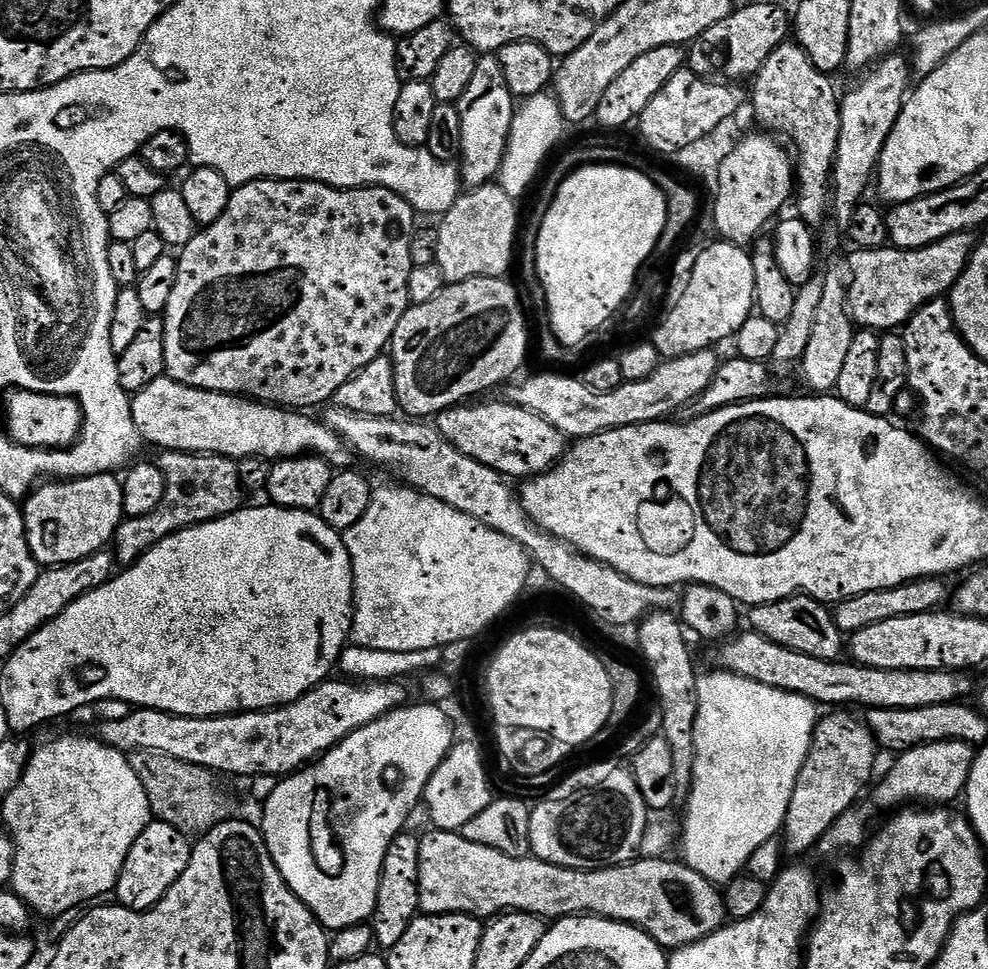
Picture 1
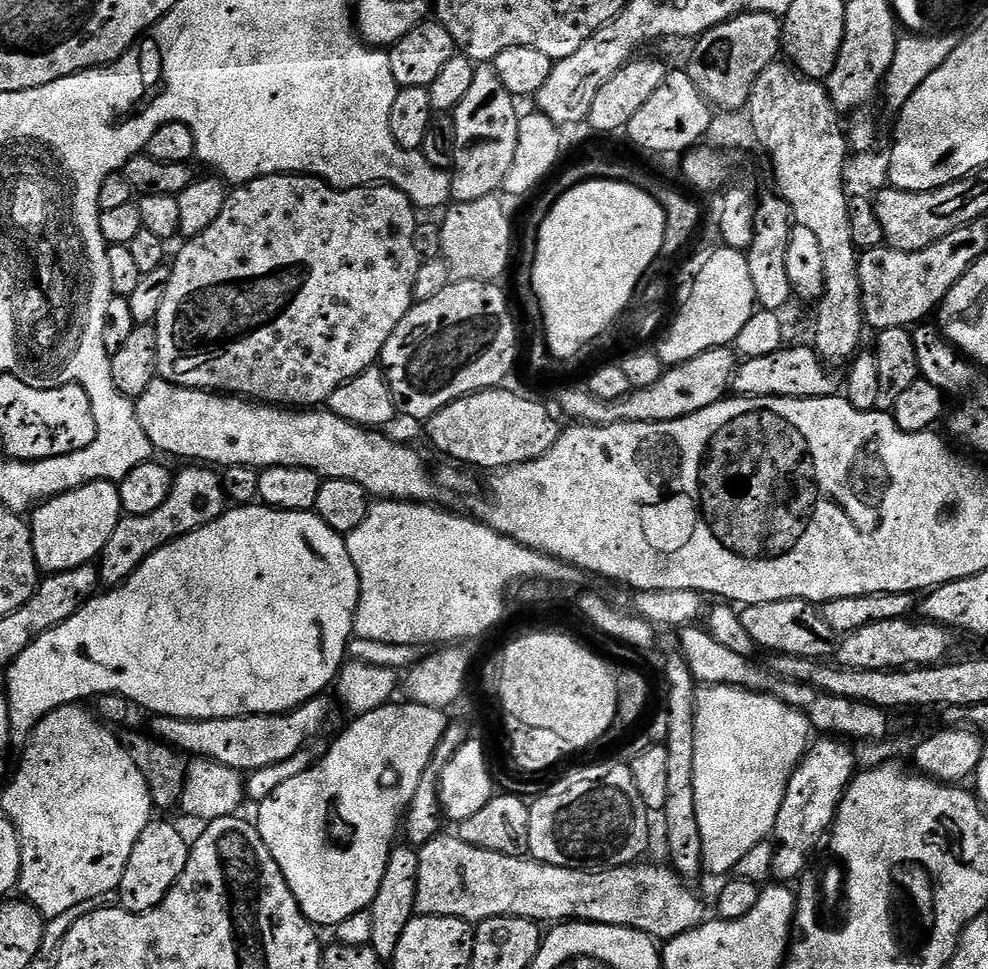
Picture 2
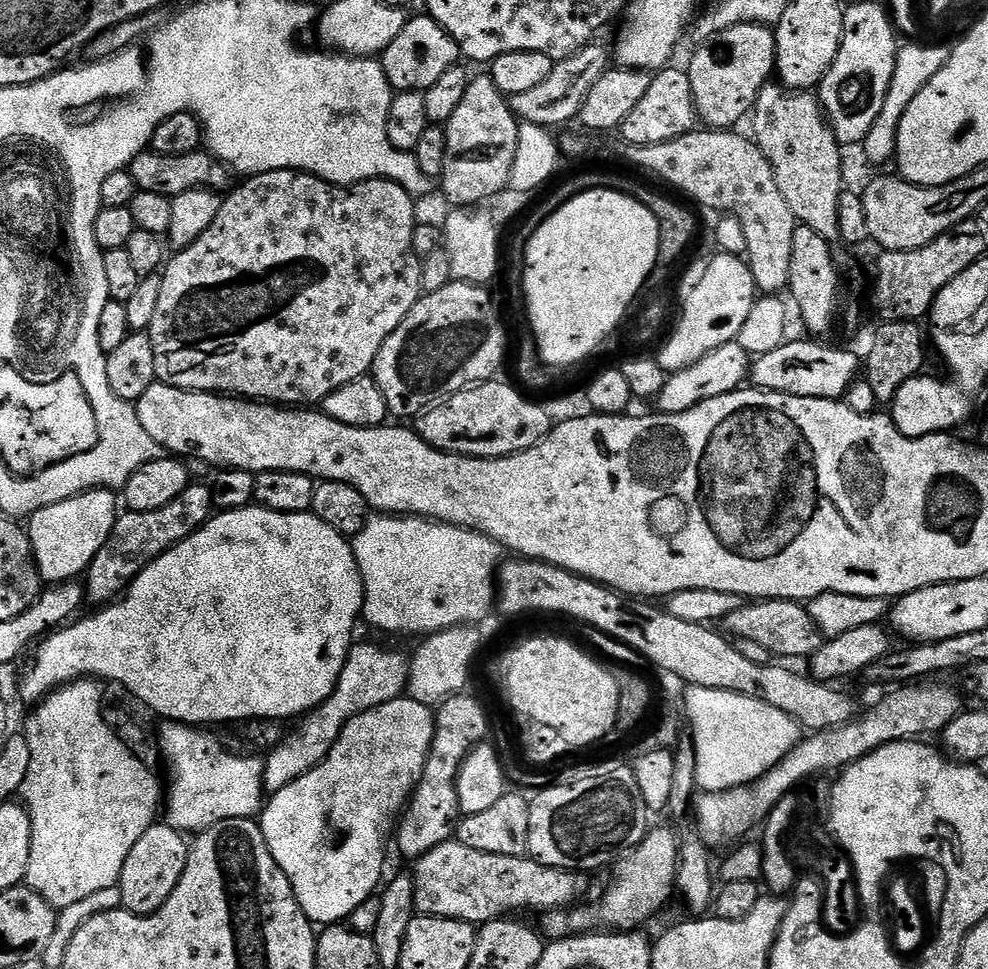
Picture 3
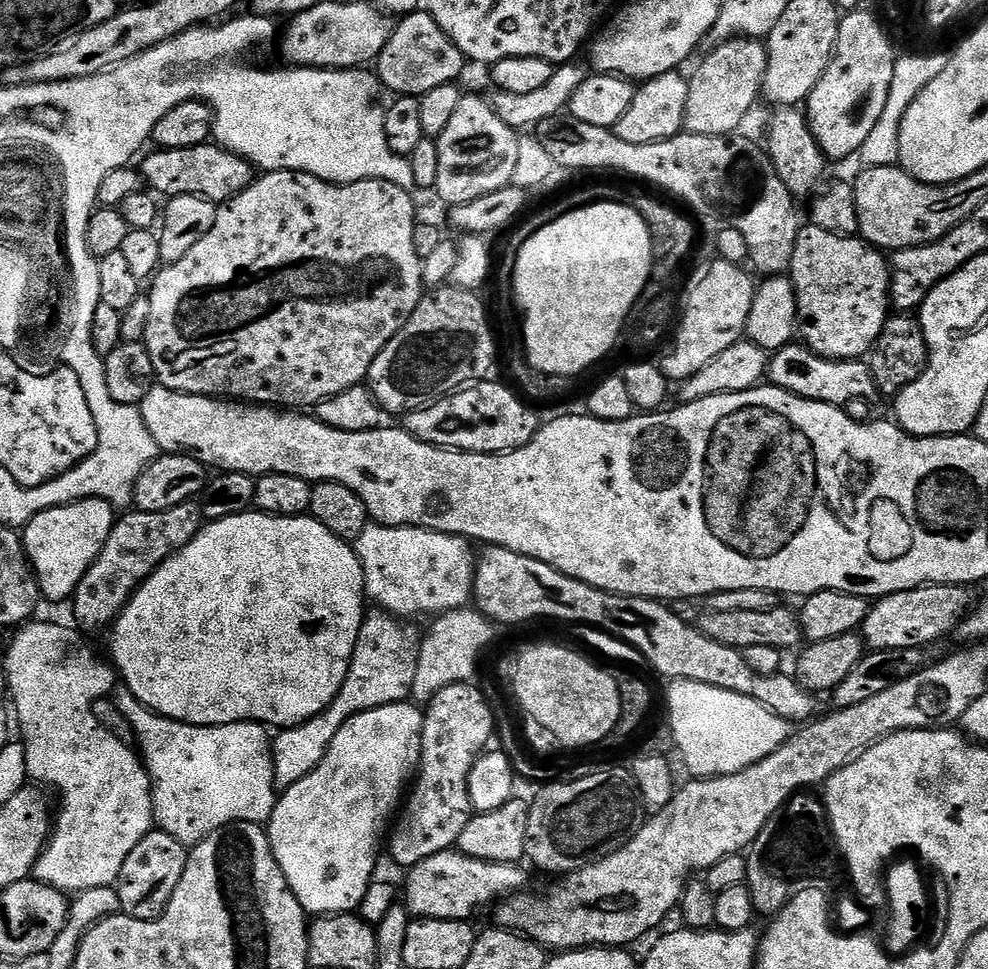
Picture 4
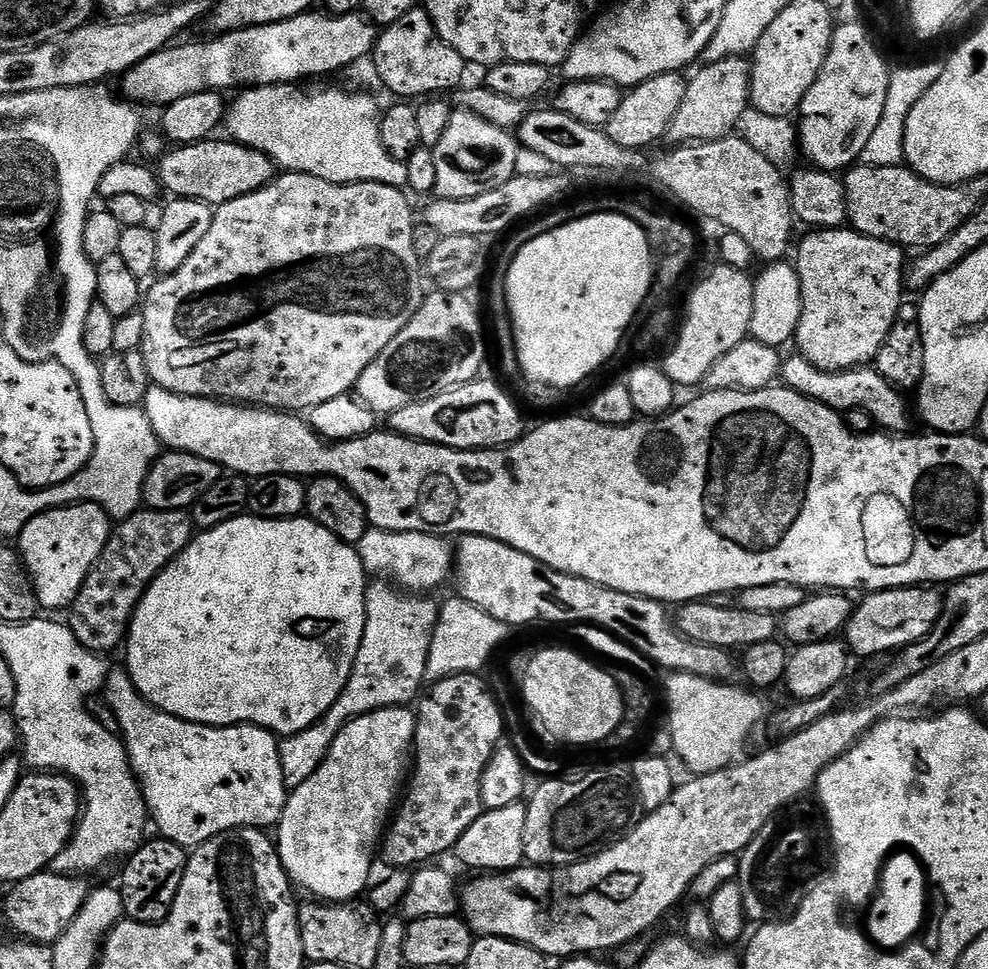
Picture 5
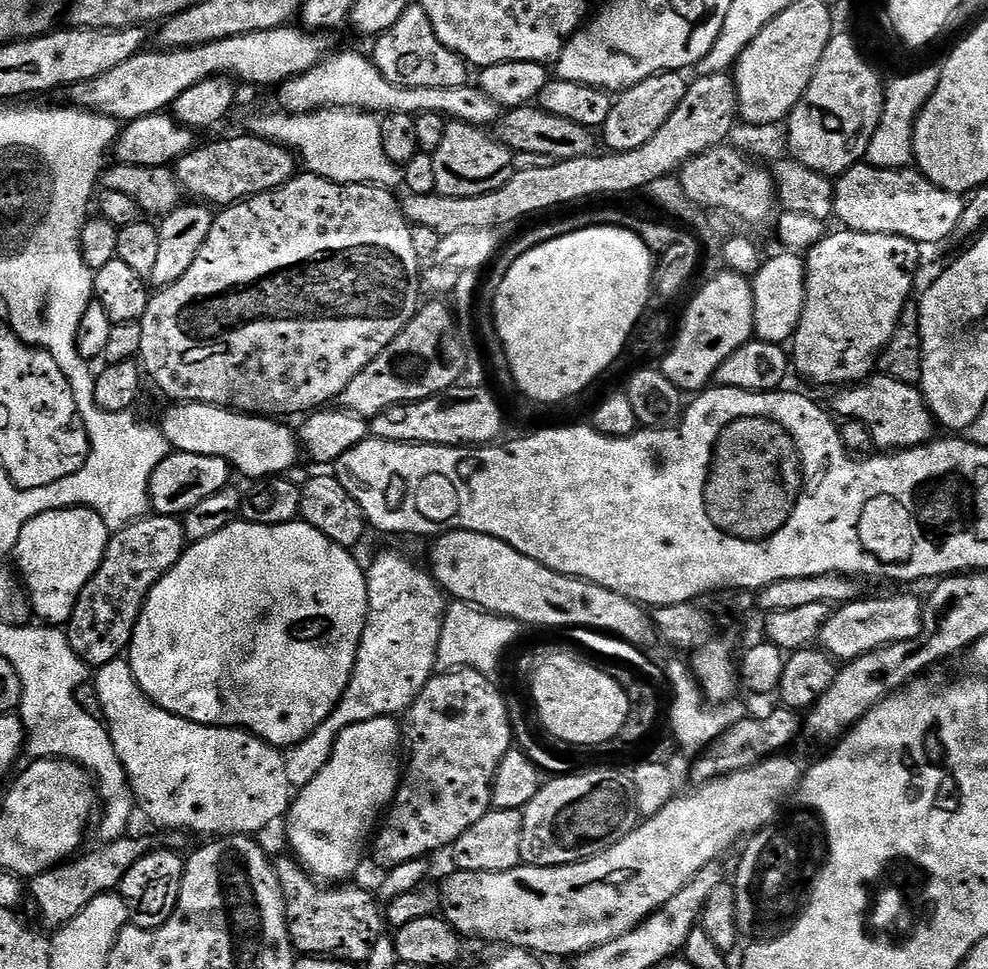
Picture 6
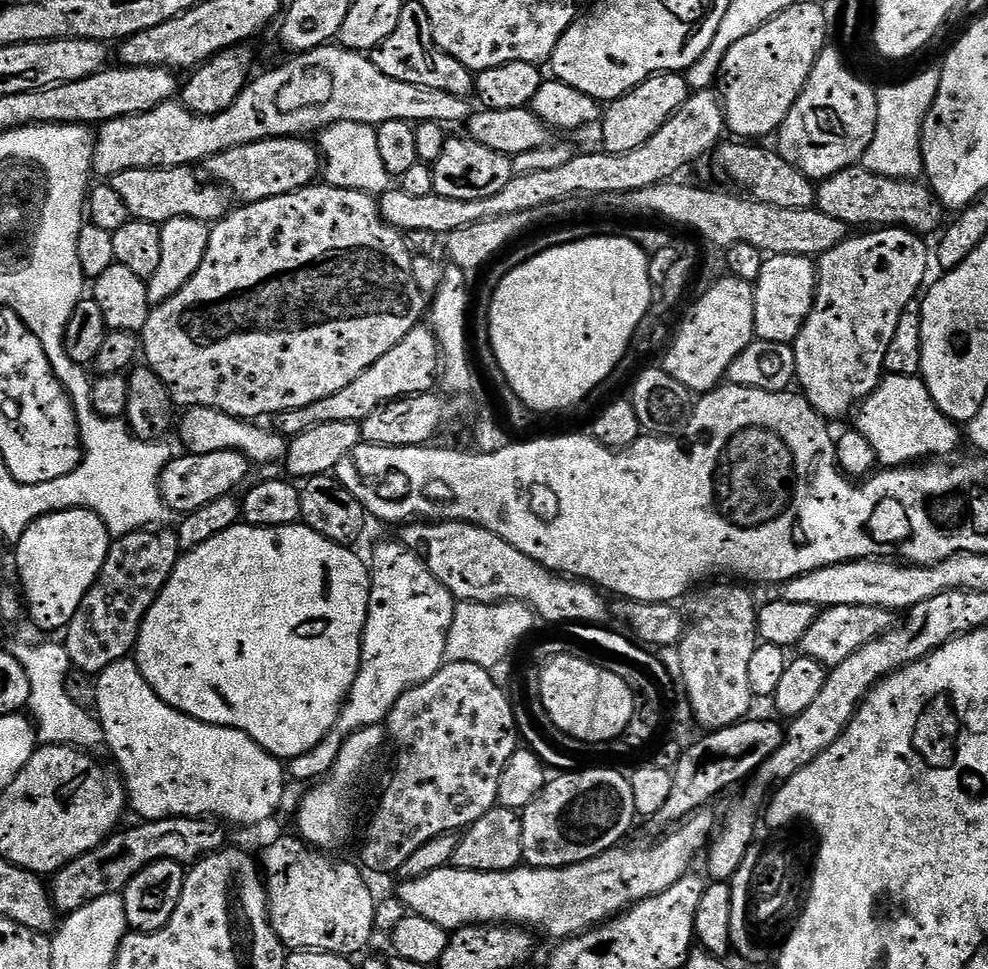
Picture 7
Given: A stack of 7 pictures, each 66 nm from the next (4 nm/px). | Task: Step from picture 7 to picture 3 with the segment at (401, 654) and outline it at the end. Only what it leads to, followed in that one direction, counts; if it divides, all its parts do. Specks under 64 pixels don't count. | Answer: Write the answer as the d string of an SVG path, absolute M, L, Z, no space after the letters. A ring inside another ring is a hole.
M353 643L348 651L342 674L326 702L322 702L299 721L300 729L283 737L264 760L264 791L271 794L286 790L290 782L298 782L302 774L310 774L334 750L342 730L354 719L373 712L386 702L394 702L405 695L408 687L409 661L396 652L383 652L372 644Z

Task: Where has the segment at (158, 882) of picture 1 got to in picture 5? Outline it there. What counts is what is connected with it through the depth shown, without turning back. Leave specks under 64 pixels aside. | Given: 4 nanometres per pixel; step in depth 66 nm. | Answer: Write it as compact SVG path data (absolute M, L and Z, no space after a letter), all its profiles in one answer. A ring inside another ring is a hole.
M163 838L149 839L141 843L135 852L123 861L118 887L124 903L124 916L140 924L157 924L170 914L178 886L182 886L182 874L188 865L189 853L181 844Z

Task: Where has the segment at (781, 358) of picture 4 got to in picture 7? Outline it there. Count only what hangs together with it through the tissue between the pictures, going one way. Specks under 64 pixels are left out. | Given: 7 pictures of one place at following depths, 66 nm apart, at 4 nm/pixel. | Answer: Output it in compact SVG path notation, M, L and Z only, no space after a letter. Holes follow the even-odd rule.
M885 375L880 385L854 409L855 431L862 433L874 446L877 465L885 469L903 468L933 458L948 458L962 440L962 428L942 414L930 398L930 390L920 376Z

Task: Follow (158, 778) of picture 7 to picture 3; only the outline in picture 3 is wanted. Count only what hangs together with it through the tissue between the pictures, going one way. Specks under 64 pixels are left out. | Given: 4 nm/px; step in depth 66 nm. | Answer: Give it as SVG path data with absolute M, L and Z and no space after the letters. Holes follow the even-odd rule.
M164 722L161 723L160 732L158 731L158 743L160 745L160 755L163 763L168 763L168 784L166 780L166 812L168 808L168 816L166 816L166 822L172 828L178 829L178 831L185 834L199 834L204 831L205 828L212 828L216 824L221 824L227 820L250 820L259 817L265 803L266 793L264 791L264 760L261 757L256 756L239 756L236 752L231 752L230 749L224 748L224 744L216 736L211 736L211 731L201 730L196 726L189 726L179 722Z

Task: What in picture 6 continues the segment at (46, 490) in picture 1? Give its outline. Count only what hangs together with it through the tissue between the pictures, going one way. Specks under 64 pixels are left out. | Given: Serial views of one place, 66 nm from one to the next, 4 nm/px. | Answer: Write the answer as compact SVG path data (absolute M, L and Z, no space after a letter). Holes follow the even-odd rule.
M59 508L38 514L38 518L22 526L14 553L15 567L28 589L37 621L48 626L67 625L74 614L78 594L82 594L86 582L90 582L104 561L109 539L110 530L106 522L92 508Z

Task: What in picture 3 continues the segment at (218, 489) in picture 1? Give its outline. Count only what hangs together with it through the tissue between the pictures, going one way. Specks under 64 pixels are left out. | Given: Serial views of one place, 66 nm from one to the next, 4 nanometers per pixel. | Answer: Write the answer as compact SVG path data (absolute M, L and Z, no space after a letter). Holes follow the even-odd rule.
M189 483L188 489L174 502L162 506L162 510L150 510L149 512L121 511L116 517L116 525L107 542L94 554L94 562L89 566L83 577L83 585L86 600L92 606L107 606L120 599L146 570L157 560L163 552L168 552L175 546L181 544L187 536L192 536L201 526L207 524L214 515L212 507L212 489L207 483Z

